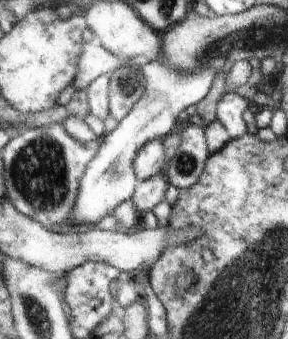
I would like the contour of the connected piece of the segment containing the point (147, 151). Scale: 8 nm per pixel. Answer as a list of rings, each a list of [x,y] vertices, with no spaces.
[[[153,139],[144,144],[133,161],[133,170],[139,182],[162,173],[166,169],[164,139]]]

